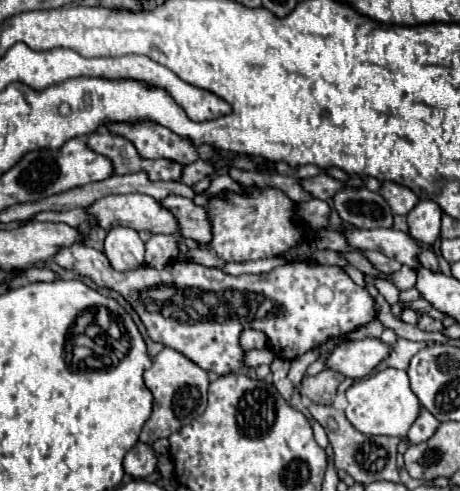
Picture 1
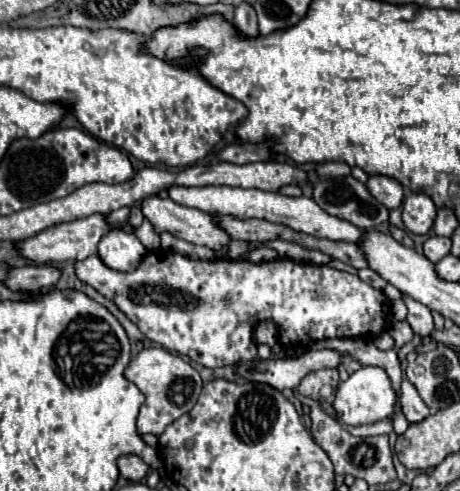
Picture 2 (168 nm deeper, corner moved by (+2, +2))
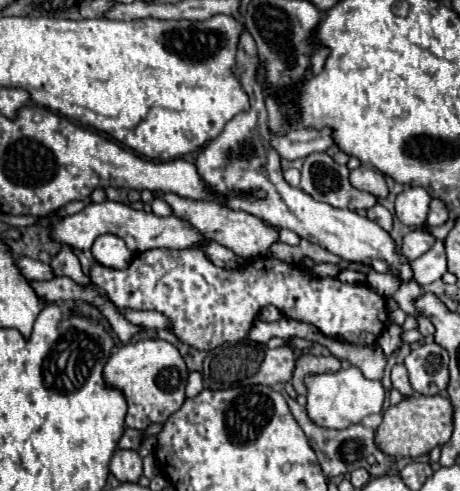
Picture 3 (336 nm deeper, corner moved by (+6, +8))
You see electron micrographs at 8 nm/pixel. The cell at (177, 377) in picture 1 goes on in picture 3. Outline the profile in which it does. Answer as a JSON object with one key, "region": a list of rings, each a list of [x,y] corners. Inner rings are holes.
{"region":[[[146,338],[118,348],[104,366],[104,380],[126,394],[126,426],[146,430],[150,424],[164,424],[164,420],[186,400],[188,368],[170,342]]]}

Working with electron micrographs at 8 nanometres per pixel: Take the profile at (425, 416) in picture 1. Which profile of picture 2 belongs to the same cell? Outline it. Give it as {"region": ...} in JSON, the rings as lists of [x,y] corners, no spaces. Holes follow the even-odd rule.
{"region":[[[406,378],[402,380],[402,388],[400,388],[400,410],[404,412],[404,416],[408,418],[410,424],[422,422],[430,414],[428,406],[422,402],[422,398],[416,392],[416,388],[412,386],[412,382],[408,382]]]}

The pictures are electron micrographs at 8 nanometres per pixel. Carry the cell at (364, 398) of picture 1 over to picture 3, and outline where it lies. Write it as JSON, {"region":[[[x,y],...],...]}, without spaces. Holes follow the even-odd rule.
{"region":[[[350,366],[346,370],[338,370],[336,374],[318,374],[306,378],[308,386],[308,416],[324,426],[324,428],[348,428],[350,424],[362,422],[362,418],[370,414],[382,412],[384,404],[384,388],[380,380],[368,380],[360,372],[360,368]]]}

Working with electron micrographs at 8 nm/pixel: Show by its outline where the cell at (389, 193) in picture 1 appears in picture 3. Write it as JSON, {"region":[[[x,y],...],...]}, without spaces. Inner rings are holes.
{"region":[[[356,168],[350,172],[350,180],[352,186],[364,192],[374,194],[376,198],[386,198],[388,196],[388,186],[386,186],[386,178],[382,172],[374,170],[374,168]]]}

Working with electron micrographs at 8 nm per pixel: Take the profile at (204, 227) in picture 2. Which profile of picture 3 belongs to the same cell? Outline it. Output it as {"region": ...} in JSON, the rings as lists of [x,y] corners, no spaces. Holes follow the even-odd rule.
{"region":[[[164,194],[162,196],[166,204],[172,208],[172,214],[184,222],[188,222],[194,230],[198,230],[206,240],[218,242],[224,248],[230,248],[236,256],[244,260],[256,260],[256,256],[266,256],[268,248],[278,240],[278,230],[274,226],[268,226],[260,218],[242,212],[232,210],[220,202],[202,202],[202,200],[190,200],[180,198],[176,194]]]}

